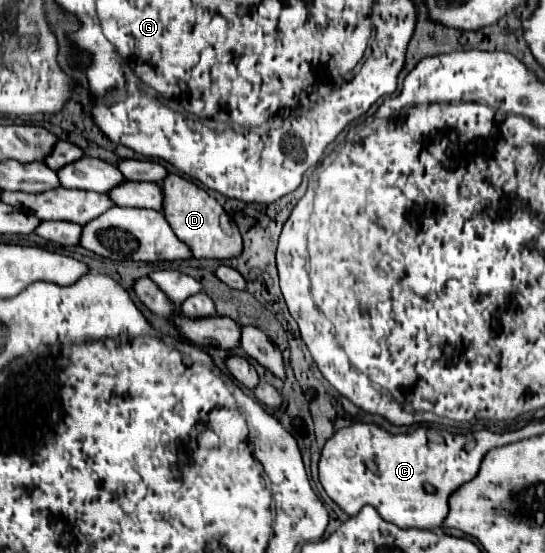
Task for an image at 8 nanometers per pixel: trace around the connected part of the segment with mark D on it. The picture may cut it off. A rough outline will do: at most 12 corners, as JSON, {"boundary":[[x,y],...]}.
{"boundary":[[168,174],[162,214],[194,258],[242,252],[222,206],[198,184]]}

